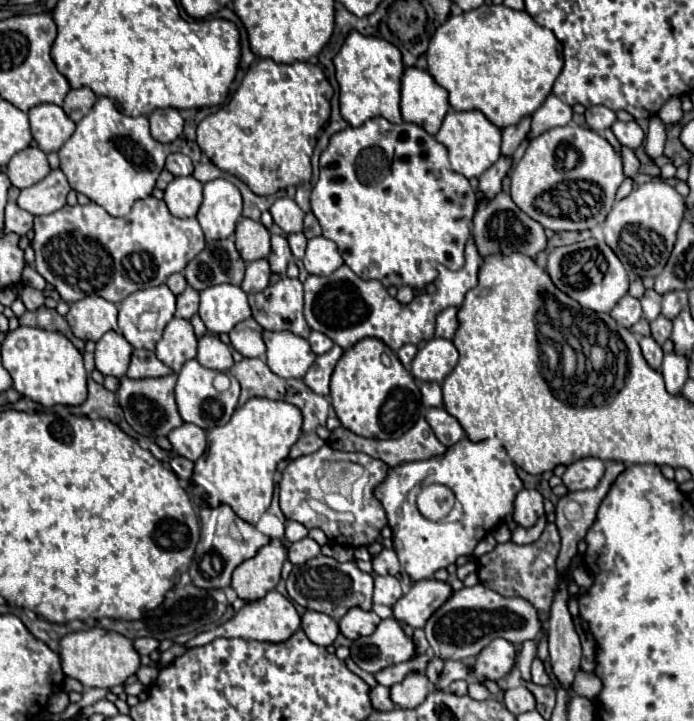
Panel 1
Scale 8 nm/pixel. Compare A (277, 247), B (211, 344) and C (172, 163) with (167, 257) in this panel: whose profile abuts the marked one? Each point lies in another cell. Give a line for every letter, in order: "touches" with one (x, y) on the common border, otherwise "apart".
A: apart
B: apart
C: apart

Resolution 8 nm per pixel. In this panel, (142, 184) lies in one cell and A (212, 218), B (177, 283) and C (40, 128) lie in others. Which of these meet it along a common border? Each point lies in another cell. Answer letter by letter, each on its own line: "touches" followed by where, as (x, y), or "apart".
A: apart
B: apart
C: touches (67, 138)

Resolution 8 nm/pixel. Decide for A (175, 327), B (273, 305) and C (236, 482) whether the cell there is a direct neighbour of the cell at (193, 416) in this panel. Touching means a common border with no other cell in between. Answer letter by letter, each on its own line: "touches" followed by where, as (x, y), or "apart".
A: touches (184, 363)
B: apart
C: touches (225, 422)

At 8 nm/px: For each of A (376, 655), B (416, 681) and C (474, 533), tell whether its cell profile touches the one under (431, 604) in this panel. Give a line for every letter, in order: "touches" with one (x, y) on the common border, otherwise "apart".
A: touches (397, 620)
B: apart
C: touches (423, 579)

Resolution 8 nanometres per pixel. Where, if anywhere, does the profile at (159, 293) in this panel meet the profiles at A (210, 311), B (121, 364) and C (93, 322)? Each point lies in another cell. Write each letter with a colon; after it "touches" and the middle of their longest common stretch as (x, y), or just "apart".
A: apart
B: touches (126, 338)
C: touches (117, 317)

